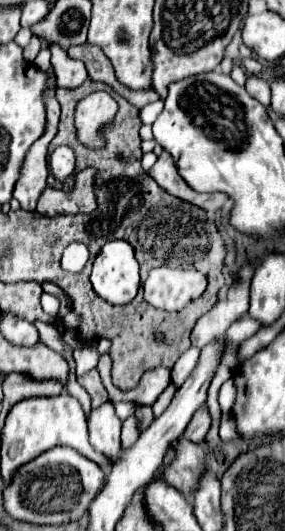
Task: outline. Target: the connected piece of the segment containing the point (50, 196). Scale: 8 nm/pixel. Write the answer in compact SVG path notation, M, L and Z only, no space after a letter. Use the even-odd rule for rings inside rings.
M85 169L75 173L75 189L71 193L63 193L47 187L37 203L37 213L45 217L67 215L67 213L91 213L97 207L95 197L95 173L93 169Z

